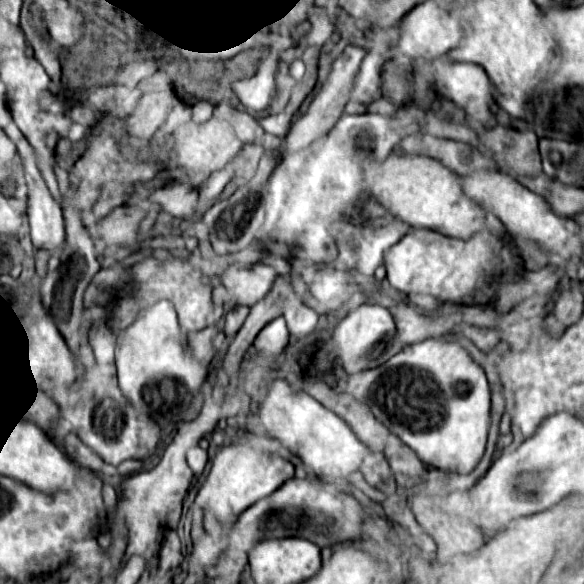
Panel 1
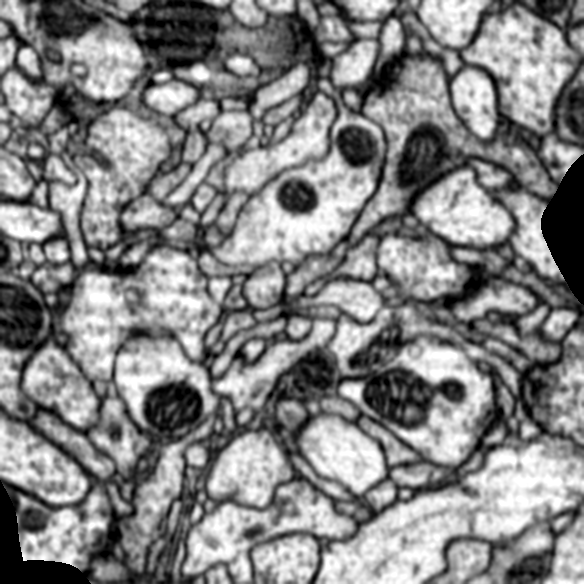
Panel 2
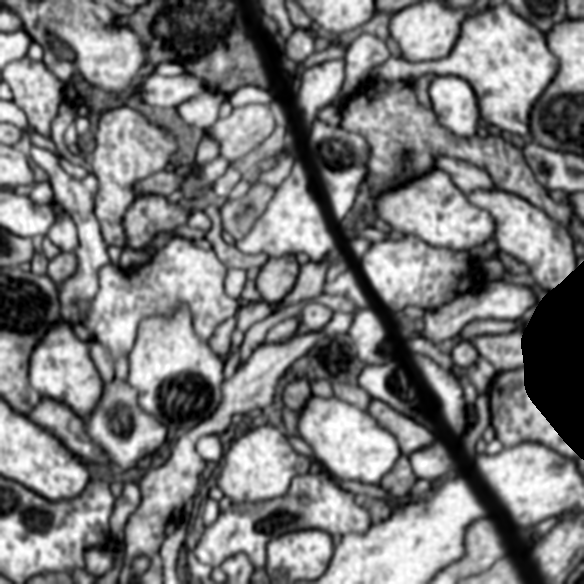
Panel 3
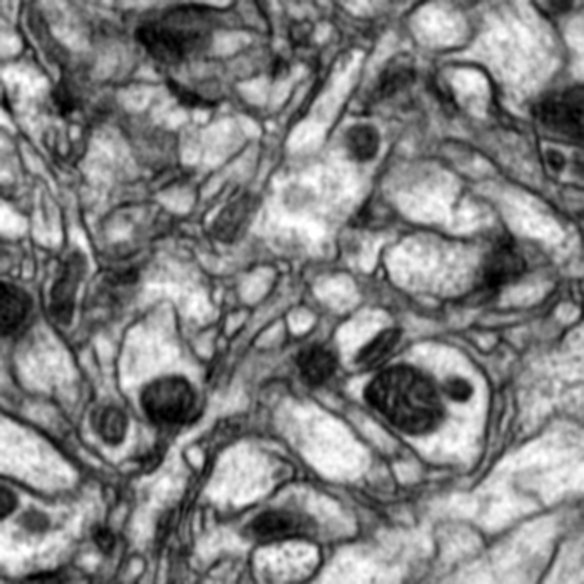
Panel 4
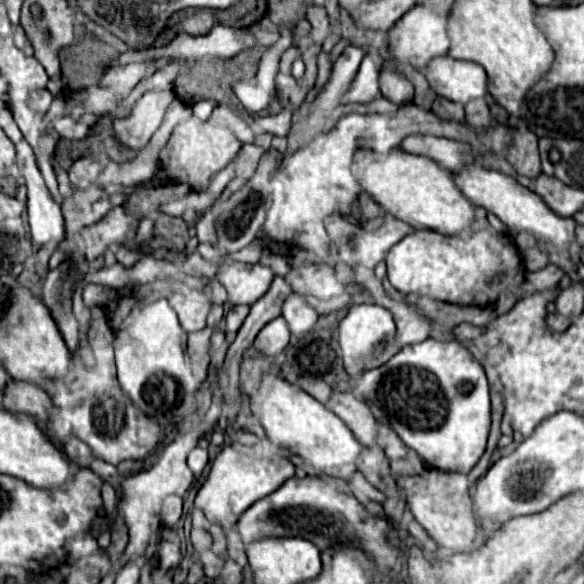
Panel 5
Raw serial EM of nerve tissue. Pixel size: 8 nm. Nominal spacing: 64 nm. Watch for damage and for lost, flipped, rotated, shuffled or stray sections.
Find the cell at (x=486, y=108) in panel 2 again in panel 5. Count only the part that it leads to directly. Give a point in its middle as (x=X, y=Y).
(x=455, y=80)

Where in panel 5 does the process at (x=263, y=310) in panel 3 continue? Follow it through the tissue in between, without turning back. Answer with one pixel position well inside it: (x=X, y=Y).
(x=236, y=318)

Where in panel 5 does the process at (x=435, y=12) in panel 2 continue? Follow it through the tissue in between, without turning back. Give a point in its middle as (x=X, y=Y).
(x=419, y=35)

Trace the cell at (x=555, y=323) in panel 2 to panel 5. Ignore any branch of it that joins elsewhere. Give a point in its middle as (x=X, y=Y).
(x=571, y=300)

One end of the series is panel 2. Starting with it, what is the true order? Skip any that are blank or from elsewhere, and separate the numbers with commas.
2, 3, 4, 1, 5

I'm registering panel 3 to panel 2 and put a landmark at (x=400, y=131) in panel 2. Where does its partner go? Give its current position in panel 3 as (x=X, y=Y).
(x=378, y=141)

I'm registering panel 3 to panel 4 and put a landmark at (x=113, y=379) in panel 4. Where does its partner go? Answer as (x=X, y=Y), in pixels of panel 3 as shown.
(x=126, y=373)

